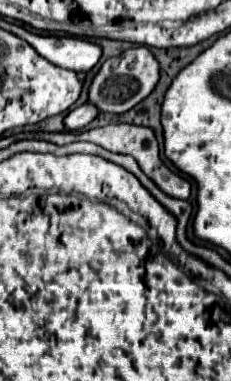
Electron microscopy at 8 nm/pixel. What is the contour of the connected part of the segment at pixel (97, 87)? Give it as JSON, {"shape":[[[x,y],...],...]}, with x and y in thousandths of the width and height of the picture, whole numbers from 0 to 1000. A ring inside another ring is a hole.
{"shape":[[[580,121],[545,136],[528,136],[502,152],[468,152],[433,184],[416,189],[390,231],[381,231],[381,268],[424,283],[424,294],[476,294],[476,299],[537,299],[563,283],[580,283],[597,268],[615,268],[675,226],[693,205],[684,163],[649,142],[632,121]]]}

